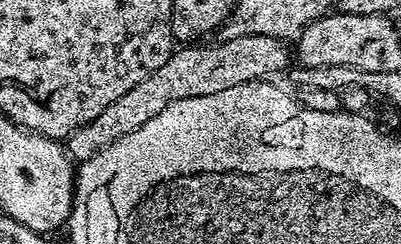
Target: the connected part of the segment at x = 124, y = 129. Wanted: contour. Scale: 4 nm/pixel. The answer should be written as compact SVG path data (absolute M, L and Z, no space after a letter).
M263 33L240 35L216 42L178 46L173 55L167 57L159 69L155 69L155 73L143 77L139 85L123 93L123 97L113 104L107 105L107 109L103 109L95 121L87 121L87 125L75 129L75 133L69 135L69 158L84 161L95 157L115 141L127 137L127 133L135 133L135 129L147 125L151 117L159 117L159 113L163 113L167 105L175 105L175 101L183 101L187 97L207 97L211 93L223 93L223 89L235 89L235 85L265 81L273 77L276 71L283 70L289 59L291 63L290 44L284 39L263 37Z

